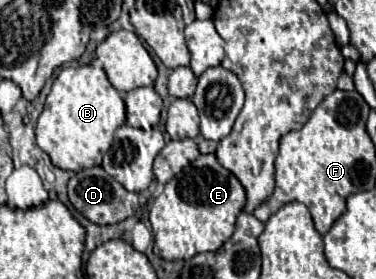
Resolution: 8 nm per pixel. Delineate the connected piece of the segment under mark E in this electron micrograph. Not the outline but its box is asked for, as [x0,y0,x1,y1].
[150,154,246,260]

